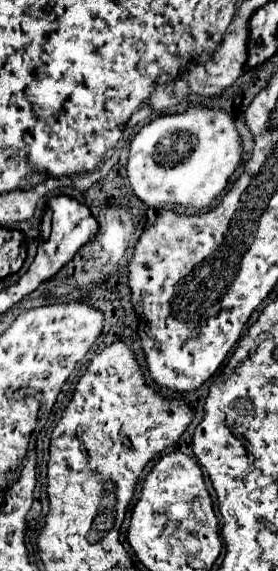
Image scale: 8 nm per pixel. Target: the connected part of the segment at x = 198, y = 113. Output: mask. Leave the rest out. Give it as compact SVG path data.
M189 104L185 114L159 116L139 130L129 144L127 178L133 194L147 208L169 204L177 210L201 210L227 188L239 160L241 138L231 116Z

